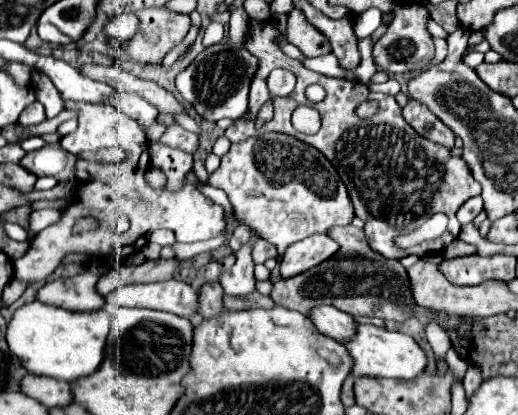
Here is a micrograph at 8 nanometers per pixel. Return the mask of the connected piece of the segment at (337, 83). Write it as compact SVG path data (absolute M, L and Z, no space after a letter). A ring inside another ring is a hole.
M250 20L250 34L246 40L246 48L256 54L260 60L260 72L256 72L256 80L252 80L252 92L250 92L250 116L256 118L260 108L264 106L266 100L270 100L268 88L266 88L266 72L272 72L274 68L284 68L292 70L296 74L296 88L288 98L274 98L274 118L266 124L262 124L262 132L282 132L288 134L296 140L302 140L316 150L320 150L338 170L340 178L344 180L352 204L356 208L356 216L360 216L366 226L366 238L372 250L380 252L386 258L404 258L408 254L438 254L442 248L446 248L452 240L456 240L456 234L460 232L460 224L454 218L456 208L464 204L468 198L480 194L480 184L474 180L468 164L460 156L452 156L452 150L440 144L430 142L428 138L420 136L406 120L402 118L402 108L390 94L366 94L366 86L350 82L350 80L340 80L340 78L328 78L318 72L306 70L298 60L288 58L286 54L280 52L280 48L274 44L276 30L270 26L270 22L254 22ZM310 84L320 84L326 90L326 98L318 104L310 102L306 98L306 88ZM362 100L378 100L380 110L374 118L370 120L360 120L354 110ZM300 106L312 106L320 112L322 126L318 134L308 136L301 132L296 132L292 128L290 116L292 112ZM444 212L450 218L448 230L444 236L440 236L434 242L422 242L414 248L398 248L394 246L394 240L398 236L410 234L416 228L420 228L422 222L426 222L432 214Z

